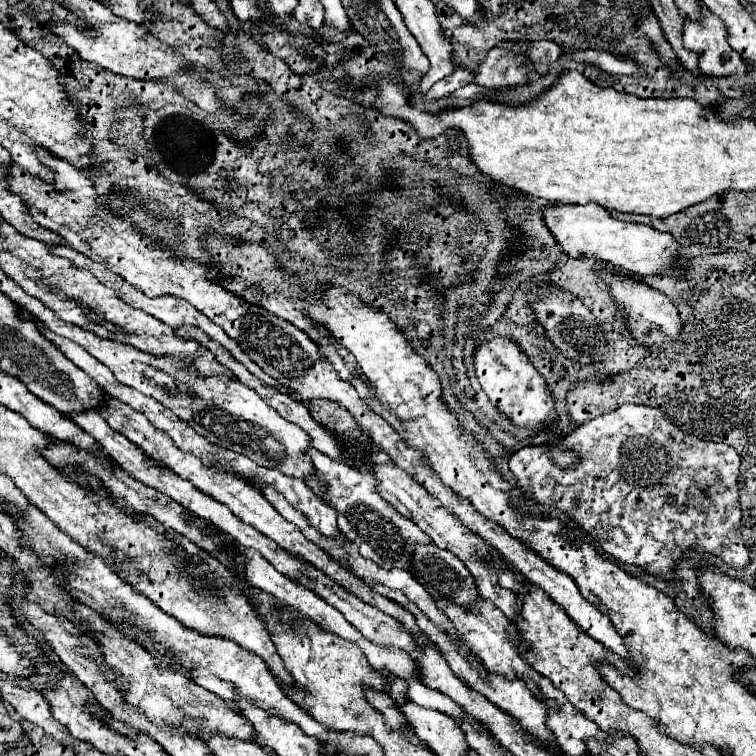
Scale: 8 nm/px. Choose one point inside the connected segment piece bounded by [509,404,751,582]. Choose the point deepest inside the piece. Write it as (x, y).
(647, 493)

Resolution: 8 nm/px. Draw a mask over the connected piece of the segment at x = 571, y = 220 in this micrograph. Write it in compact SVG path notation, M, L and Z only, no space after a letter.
M555 204L545 208L543 216L561 250L571 258L577 258L579 254L597 256L599 260L611 262L613 266L619 266L637 276L655 274L675 280L691 280L689 270L679 266L679 242L667 232L659 232L647 224L619 220L597 204Z

